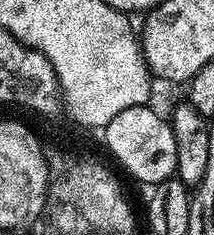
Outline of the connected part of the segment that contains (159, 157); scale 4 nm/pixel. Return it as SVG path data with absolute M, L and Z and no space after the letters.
M140 104L134 108L123 110L111 118L111 122L103 129L105 144L109 152L134 176L148 186L156 186L168 180L177 170L177 146L173 125L153 109L153 106Z

